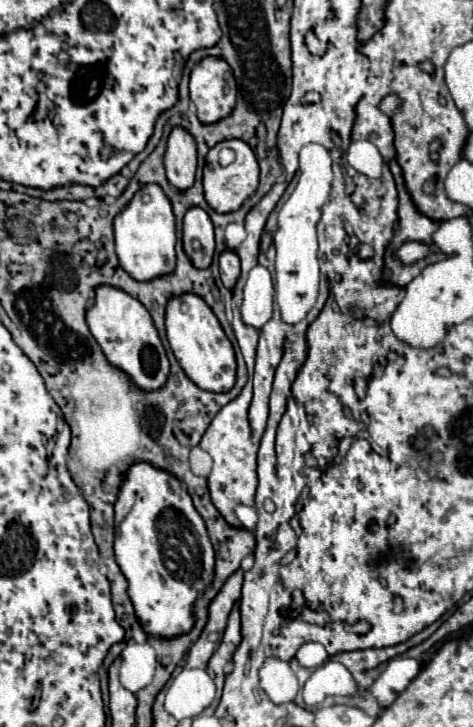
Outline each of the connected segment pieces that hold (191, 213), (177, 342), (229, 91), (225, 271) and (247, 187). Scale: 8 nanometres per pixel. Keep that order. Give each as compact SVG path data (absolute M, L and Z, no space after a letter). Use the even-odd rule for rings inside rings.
M199 206L189 208L185 214L183 246L193 264L197 264L197 268L207 268L211 264L211 256L215 250L213 224L209 214Z
M185 292L183 296L169 298L165 326L167 326L169 346L179 366L199 388L205 388L211 392L227 392L229 388L233 388L235 368L237 368L233 346L227 340L217 316L213 314L209 304L201 296L193 292Z
M217 56L203 58L191 70L191 102L197 108L197 116L201 122L211 124L225 116L235 106L235 78L231 66Z
M225 248L219 254L219 270L221 270L221 280L223 280L225 288L231 290L239 276L239 256L231 248Z
M229 138L229 140L223 140L209 150L209 154L205 158L205 166L203 166L203 188L205 188L205 200L215 212L237 210L257 190L257 182L259 182L259 164L257 164L257 158L247 142L243 142L241 138ZM221 148L235 150L237 158L233 164L229 164L229 166L219 164L217 154Z

